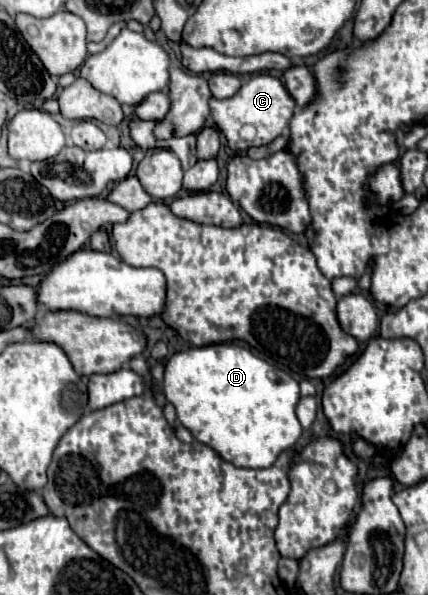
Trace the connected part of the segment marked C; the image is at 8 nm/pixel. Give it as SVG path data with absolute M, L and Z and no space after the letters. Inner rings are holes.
M257 74L249 82L245 82L233 98L227 98L227 100L211 98L209 108L211 108L211 116L215 120L215 126L225 134L229 148L235 150L235 152L245 152L251 146L271 144L277 136L281 136L281 132L289 126L295 102L287 94L281 78L275 78L275 76L269 76L269 74ZM247 124L253 126L255 132L257 132L255 138L249 140L249 142L239 136L241 128L247 126Z

